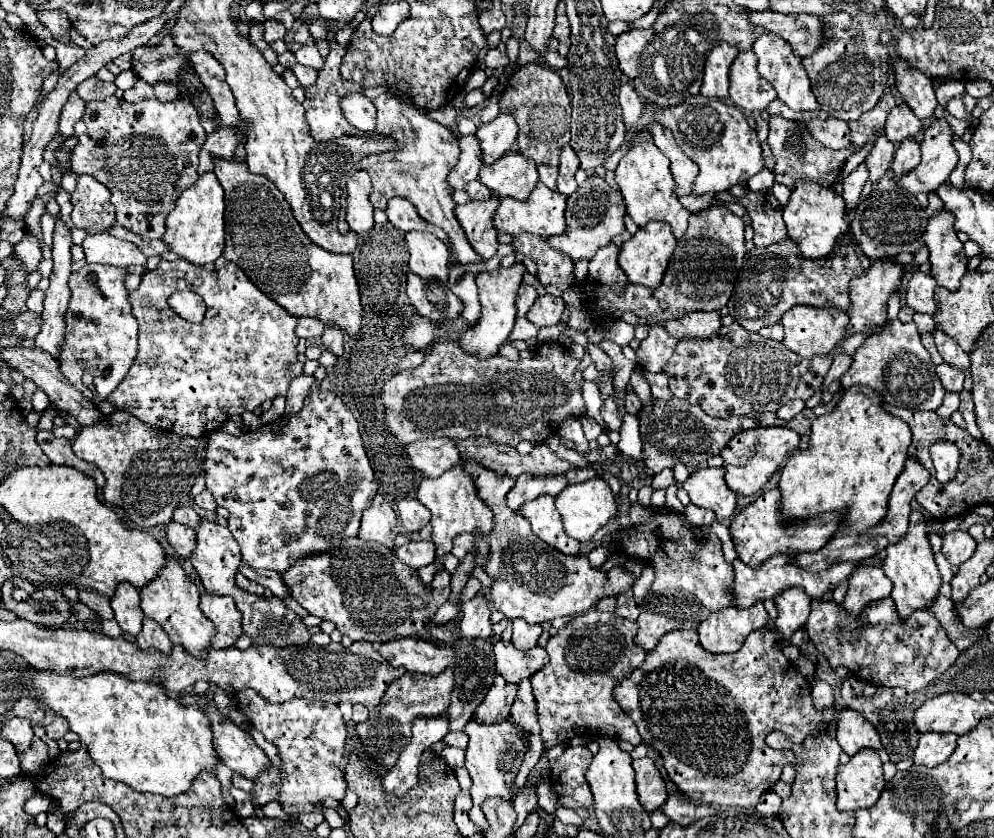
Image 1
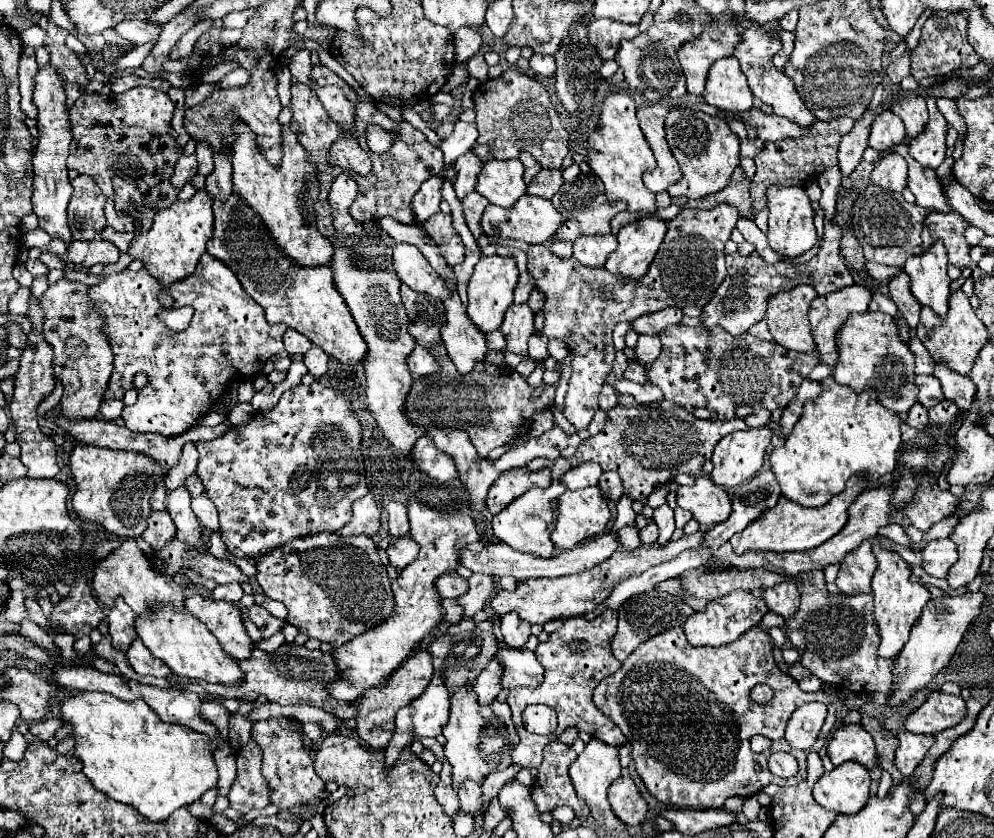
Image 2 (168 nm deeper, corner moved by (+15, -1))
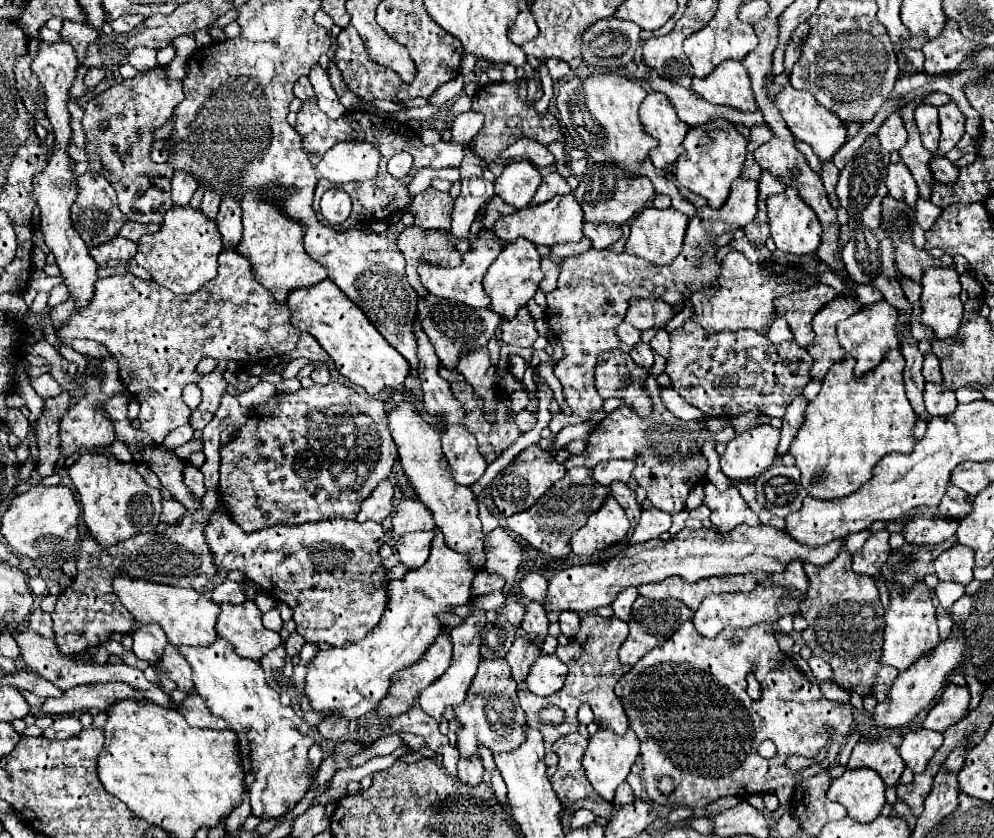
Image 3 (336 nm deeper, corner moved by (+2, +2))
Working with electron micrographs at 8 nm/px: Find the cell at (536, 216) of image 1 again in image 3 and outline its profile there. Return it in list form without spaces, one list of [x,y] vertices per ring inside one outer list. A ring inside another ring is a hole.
[[[566,194],[566,196],[554,196],[554,200],[548,200],[544,204],[530,204],[522,210],[498,218],[494,224],[494,234],[506,242],[514,242],[516,238],[526,238],[534,244],[552,246],[558,242],[578,242],[584,236],[582,222],[584,222],[584,212],[580,204],[576,202],[574,194]]]

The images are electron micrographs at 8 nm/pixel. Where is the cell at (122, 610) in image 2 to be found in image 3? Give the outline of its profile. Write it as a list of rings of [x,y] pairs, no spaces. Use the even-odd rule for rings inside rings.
[[[156,622],[154,624],[138,626],[138,630],[132,632],[132,638],[134,638],[132,652],[140,660],[146,660],[150,664],[154,664],[154,660],[158,660],[158,656],[162,654],[162,648],[168,642],[166,634],[162,632],[162,628]]]

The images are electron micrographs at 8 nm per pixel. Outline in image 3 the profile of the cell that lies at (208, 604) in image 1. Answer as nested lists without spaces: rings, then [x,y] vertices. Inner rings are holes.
[[[252,600],[242,604],[224,602],[220,604],[220,610],[222,612],[216,622],[216,632],[218,636],[230,640],[240,656],[260,660],[282,642],[280,634],[264,628],[262,612]]]

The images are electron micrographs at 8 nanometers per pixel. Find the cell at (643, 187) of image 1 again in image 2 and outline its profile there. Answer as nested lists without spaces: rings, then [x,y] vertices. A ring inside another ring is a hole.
[[[623,91],[609,93],[599,107],[599,127],[587,135],[587,147],[583,149],[591,171],[605,183],[605,193],[611,203],[625,201],[631,213],[653,213],[657,209],[655,195],[643,185],[641,177],[645,171],[655,169],[655,157],[637,123],[635,109],[637,103],[631,95]]]

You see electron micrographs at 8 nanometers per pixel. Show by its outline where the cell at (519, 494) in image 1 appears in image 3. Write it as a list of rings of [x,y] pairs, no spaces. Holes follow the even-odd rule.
[[[528,446],[522,450],[512,464],[508,464],[492,482],[492,498],[494,504],[498,506],[502,516],[512,516],[516,512],[522,512],[530,508],[554,482],[564,478],[566,468],[562,464],[554,462],[554,456],[548,450],[542,450],[538,446]]]

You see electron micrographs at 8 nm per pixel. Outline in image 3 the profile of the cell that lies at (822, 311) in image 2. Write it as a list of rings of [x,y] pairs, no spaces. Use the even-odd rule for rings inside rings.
[[[840,294],[834,300],[830,300],[814,316],[812,328],[814,328],[816,338],[808,346],[808,352],[814,358],[812,378],[822,380],[834,364],[842,364],[842,360],[846,360],[846,352],[842,352],[842,348],[838,346],[838,340],[836,340],[836,324],[840,320],[846,320],[848,316],[860,312],[862,308],[864,308],[864,304],[858,298]]]

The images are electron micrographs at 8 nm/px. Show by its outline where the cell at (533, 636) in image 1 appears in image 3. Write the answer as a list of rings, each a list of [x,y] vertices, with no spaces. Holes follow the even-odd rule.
[[[528,602],[526,604],[526,614],[524,620],[520,624],[520,628],[528,634],[528,636],[546,636],[548,634],[548,618],[544,608],[540,606],[540,602]]]

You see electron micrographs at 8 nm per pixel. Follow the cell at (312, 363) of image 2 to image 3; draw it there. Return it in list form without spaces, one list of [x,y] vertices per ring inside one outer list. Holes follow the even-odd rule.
[[[318,364],[318,366],[312,370],[310,378],[312,378],[316,384],[328,384],[328,382],[330,382],[330,370],[328,370],[328,366],[326,366],[326,364]]]

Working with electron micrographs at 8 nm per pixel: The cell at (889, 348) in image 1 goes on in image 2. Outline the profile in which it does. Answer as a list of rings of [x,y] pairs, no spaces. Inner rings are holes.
[[[881,311],[851,315],[837,331],[837,353],[839,353],[839,363],[833,369],[833,377],[839,385],[845,385],[853,391],[863,391],[863,387],[873,387],[879,393],[879,403],[895,413],[907,413],[913,407],[917,395],[917,387],[913,385],[915,357],[911,349],[901,341],[893,317]]]

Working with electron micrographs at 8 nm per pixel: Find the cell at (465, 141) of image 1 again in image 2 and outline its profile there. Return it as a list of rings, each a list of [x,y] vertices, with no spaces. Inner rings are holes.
[[[439,175],[429,177],[421,185],[421,189],[413,195],[413,199],[411,199],[411,211],[415,215],[415,223],[427,221],[431,215],[435,215],[439,211],[441,183],[443,183],[443,179]]]

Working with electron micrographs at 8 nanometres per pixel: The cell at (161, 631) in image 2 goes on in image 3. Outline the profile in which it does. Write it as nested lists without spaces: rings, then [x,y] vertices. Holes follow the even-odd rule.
[[[218,636],[210,646],[178,646],[178,652],[192,666],[198,694],[238,736],[252,814],[276,818],[292,810],[312,784],[306,780],[308,748],[316,742],[312,728],[290,706],[280,704],[278,692],[266,684],[262,664],[238,656],[228,640]]]

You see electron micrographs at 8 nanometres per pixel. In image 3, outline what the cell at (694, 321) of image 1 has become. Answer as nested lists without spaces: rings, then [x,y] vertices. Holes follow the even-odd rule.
[[[634,300],[626,312],[624,322],[644,332],[654,326],[666,326],[676,314],[676,308],[664,300]]]

